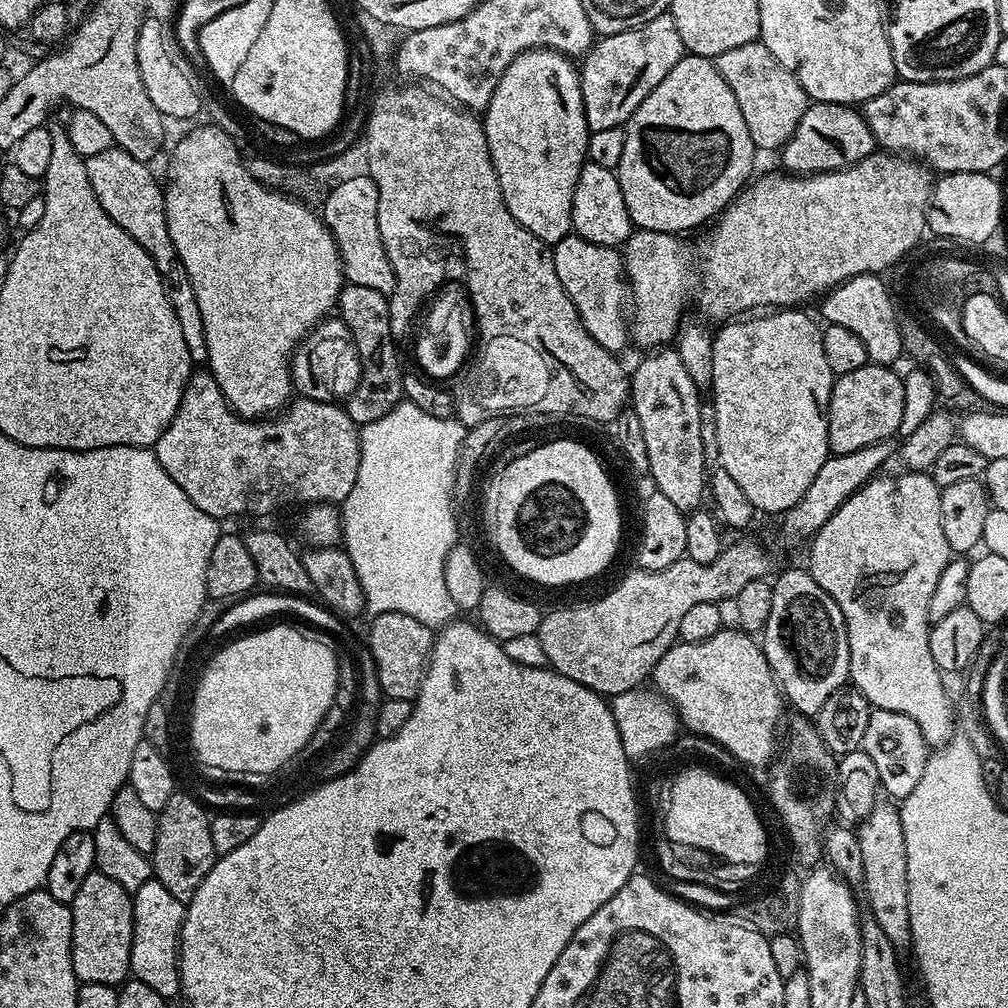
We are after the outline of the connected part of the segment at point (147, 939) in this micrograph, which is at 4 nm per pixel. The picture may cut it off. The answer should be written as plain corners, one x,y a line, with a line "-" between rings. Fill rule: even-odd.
155,878
147,880
132,896
130,972
135,979
146,982
146,986
150,986
150,990
154,990
154,994
165,998
180,996
178,949
180,947
180,928
184,925
185,911
186,906
182,902
178,902
178,898
174,898
174,894
170,894
170,890
166,890
166,886
159,884

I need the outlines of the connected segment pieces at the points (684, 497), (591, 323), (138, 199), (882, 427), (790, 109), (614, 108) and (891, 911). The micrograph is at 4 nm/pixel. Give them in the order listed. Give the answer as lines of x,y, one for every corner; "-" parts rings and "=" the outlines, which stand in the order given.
675,347
652,350
636,369
630,372
630,408
642,422
642,438
646,438
648,472
661,492
682,513
697,511
706,500
706,477
710,467
703,460
701,427
698,422
701,391
686,374
682,358
=
569,234
552,248
552,257
554,270
558,270
558,282
562,282
562,290
566,290
570,302
574,302
582,326
586,326
590,338
594,338
594,342
598,342
598,346
607,352
620,354
630,344
630,285
624,274
623,255
610,246
598,246
594,242
586,242
586,238
=
115,146
102,150
102,154
87,157
84,165
86,174
90,178
90,186
94,190
94,198
98,198
102,210
106,210
108,217
114,222
118,222
118,226
122,226
122,230
126,230
126,234
130,234
130,238
134,238
134,242
138,242
138,246
142,246
142,250
146,250
146,254
150,254
150,258
154,258
154,266
158,266
168,301
174,310
174,318
178,318
178,326
182,326
182,338
186,342
186,350
190,350
193,365
203,365
207,361
208,351
204,337
202,310
198,310
198,298
194,298
194,286
190,282
190,274
186,274
186,266
182,266
182,262
178,258
178,250
174,250
174,242
170,242
161,181
156,181
155,174
148,169
151,167
145,161
134,158
124,148
=
867,363
850,374
842,374
832,381
828,403
828,450
841,456
854,454
862,446
891,441
899,430
903,410
903,379
891,367
=
759,42
734,46
734,50
726,50
726,54
715,57
714,63
738,101
738,110
742,110
742,118
746,118
746,130
750,130
756,149
783,149
810,103
796,75
778,63
774,54
=
671,14
659,16
625,32
599,37
583,57
584,65
581,63
578,68
589,133
627,125
634,110
638,110
638,106
648,97
650,90
654,90
654,86
658,86
658,82
662,82
662,78
666,78
670,70
674,70
676,63
685,54
684,43
682,38
678,38
678,26
674,26
674,18
=
883,802
876,804
872,812
858,824
856,837
862,852
862,870
864,871
862,891
868,895
867,911
876,919
878,926
882,926
882,934
890,938
897,953
904,954
904,951
907,953
912,946
906,838
902,834
899,811
891,803
888,804

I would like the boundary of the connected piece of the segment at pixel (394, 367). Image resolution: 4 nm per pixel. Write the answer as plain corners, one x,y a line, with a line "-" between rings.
345,283
338,301
338,316
350,330
360,355
360,381
354,394
347,398
348,413
357,426
378,422
378,418
382,418
382,414
390,414
404,396
404,372
400,368
400,356
396,353
397,341
390,330
388,297
366,286

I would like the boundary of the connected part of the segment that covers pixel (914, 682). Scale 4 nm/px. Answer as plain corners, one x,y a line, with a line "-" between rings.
901,471
901,476
884,476
877,475
875,478
864,484
855,494
842,506
838,506
836,513
819,528
816,535
811,537
810,545
812,549
808,552
807,571
812,573
814,582
834,598
838,610
842,610
842,618
846,626
848,635
848,645
850,646
850,677
851,687
857,690
868,699
868,703
873,708
882,710
894,710
914,718
922,730
922,738
933,749
942,748
954,735
954,711
953,703
950,699
950,692
944,689
945,677
939,668
936,667
934,658
930,654
930,642
928,633
930,631
930,621
928,611
930,610
930,597
934,595
934,586
938,586
938,578
942,578
942,570
946,570
950,559
950,549
946,542
946,534
942,534
942,510
940,509
941,489
932,480
928,472
909,472

